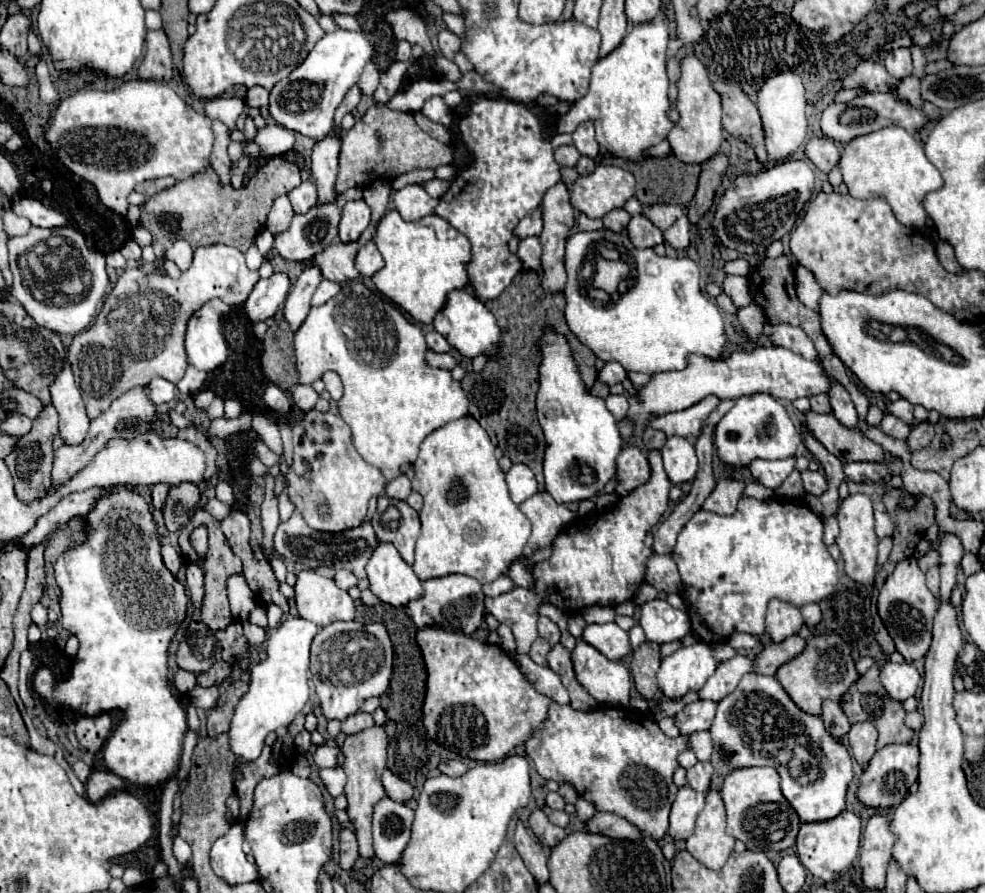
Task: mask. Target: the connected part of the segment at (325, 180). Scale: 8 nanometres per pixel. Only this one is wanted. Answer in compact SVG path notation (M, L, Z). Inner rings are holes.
M333 126L329 134L315 142L311 152L311 174L317 186L319 202L331 202L337 198L333 190L335 174L337 174L337 158L341 146L341 126Z

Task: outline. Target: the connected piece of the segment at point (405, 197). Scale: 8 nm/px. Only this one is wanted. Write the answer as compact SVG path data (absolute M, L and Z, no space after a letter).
M409 184L395 192L395 208L405 220L421 220L423 216L429 216L435 212L439 200L431 198L427 190L419 184Z

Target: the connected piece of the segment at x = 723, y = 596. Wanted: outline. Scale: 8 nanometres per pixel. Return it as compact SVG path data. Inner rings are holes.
M741 498L733 516L719 516L699 510L679 532L673 560L685 582L685 606L693 622L693 630L709 644L725 642L733 632L747 632L759 636L765 632L765 610L771 598L781 598L803 606L819 602L833 594L837 586L837 564L823 544L821 520L801 504L771 502L765 504L755 498Z

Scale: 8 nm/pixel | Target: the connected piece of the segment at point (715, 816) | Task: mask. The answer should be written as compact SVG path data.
M713 790L705 798L705 808L697 816L697 824L695 824L693 834L687 838L687 852L695 860L699 860L703 866L707 866L709 870L721 870L733 852L733 844L735 844L735 838L725 832L725 808L723 808L721 796L717 790Z

